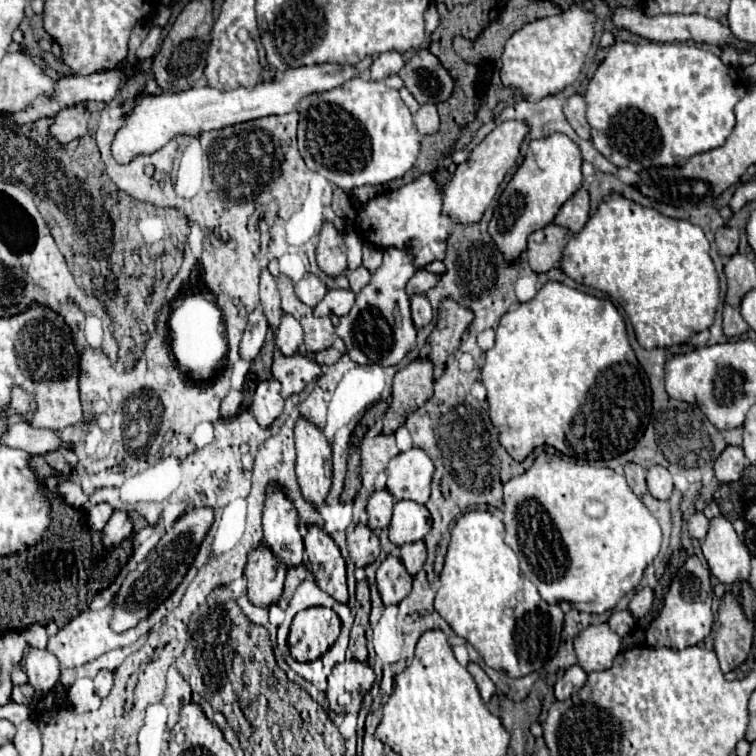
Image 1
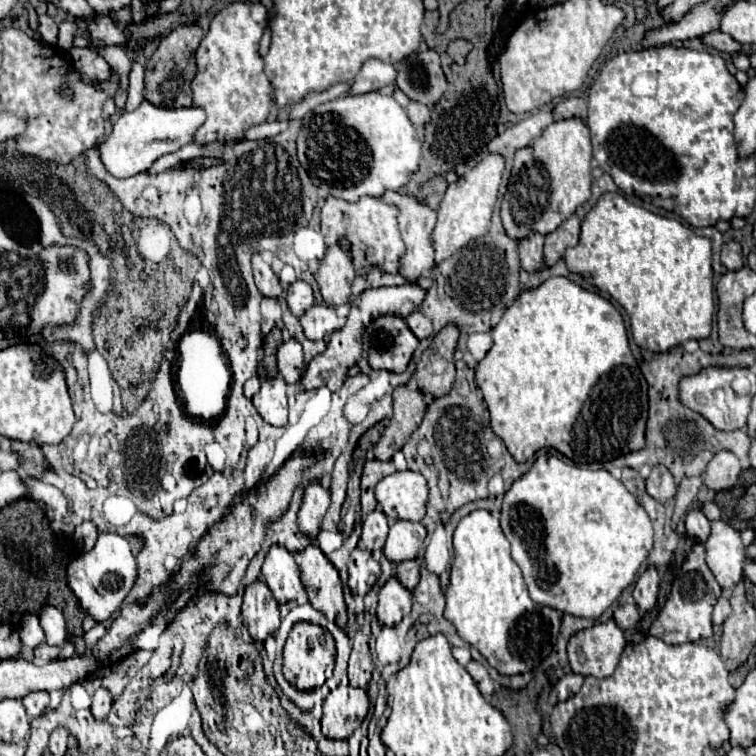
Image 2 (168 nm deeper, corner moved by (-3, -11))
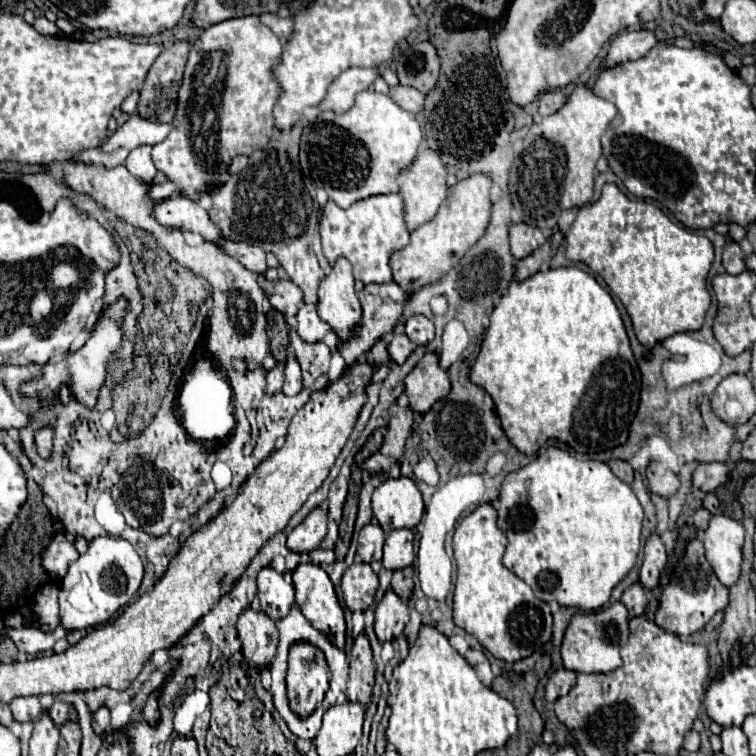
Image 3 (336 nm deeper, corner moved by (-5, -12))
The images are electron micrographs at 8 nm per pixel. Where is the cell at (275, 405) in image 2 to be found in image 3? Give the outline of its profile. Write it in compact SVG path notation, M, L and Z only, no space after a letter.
M277 364L273 370L267 372L267 390L269 392L281 392L281 386L283 386L283 366Z

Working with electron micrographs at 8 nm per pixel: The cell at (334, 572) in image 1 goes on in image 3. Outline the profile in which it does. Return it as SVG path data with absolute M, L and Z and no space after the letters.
M299 564L299 568L293 572L293 586L295 586L295 604L303 612L303 616L311 622L313 628L317 628L321 634L325 634L339 650L345 646L345 618L343 608L339 606L335 588L327 576L327 572L317 564Z

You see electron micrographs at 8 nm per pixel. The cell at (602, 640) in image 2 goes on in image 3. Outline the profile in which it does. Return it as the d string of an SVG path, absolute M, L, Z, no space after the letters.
M613 602L609 608L587 612L587 614L575 614L569 620L569 626L563 636L561 644L561 658L563 666L573 672L611 672L619 668L621 664L621 648L627 644L629 638L629 618L627 608L623 602Z

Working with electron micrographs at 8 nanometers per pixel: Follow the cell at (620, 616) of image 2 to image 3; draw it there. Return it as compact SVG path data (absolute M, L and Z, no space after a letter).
M641 582L631 584L631 586L623 592L621 602L627 606L627 610L629 610L629 618L641 616L643 610L645 610L645 606L647 606L647 594L645 594L645 588L641 586Z

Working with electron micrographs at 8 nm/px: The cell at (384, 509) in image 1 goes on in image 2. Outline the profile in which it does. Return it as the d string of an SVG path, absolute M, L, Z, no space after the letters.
M377 507L363 521L361 541L363 541L365 549L367 551L379 551L379 549L383 549L385 539L387 539L387 533L389 533L387 515L381 511L381 507Z

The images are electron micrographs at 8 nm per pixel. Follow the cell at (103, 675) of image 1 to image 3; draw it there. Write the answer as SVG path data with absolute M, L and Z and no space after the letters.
M99 708L99 712L93 714L93 730L97 734L105 734L109 728L109 712L107 708Z

